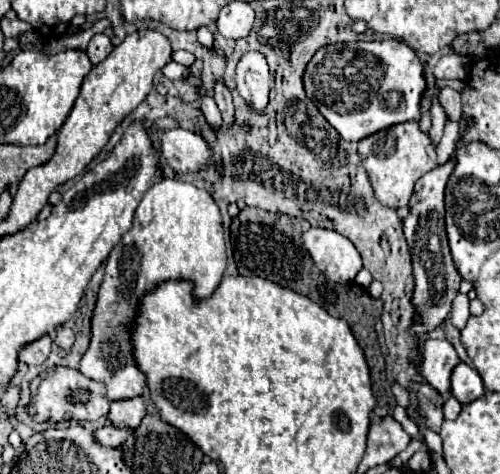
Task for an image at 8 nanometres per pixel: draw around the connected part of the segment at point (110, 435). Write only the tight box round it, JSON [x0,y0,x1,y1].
[93,426,133,446]

